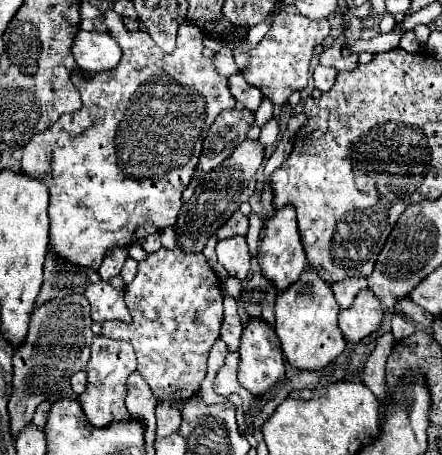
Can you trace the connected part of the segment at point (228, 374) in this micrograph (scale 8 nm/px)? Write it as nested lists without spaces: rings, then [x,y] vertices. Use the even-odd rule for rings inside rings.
[[[232,351],[228,353],[226,361],[224,361],[224,367],[218,371],[216,379],[213,382],[214,391],[224,397],[234,393],[242,397],[242,413],[248,413],[252,411],[252,399],[256,399],[256,395],[252,395],[250,391],[246,391],[238,379],[236,379],[236,371],[238,371],[238,363],[240,363],[240,355],[238,351]]]

